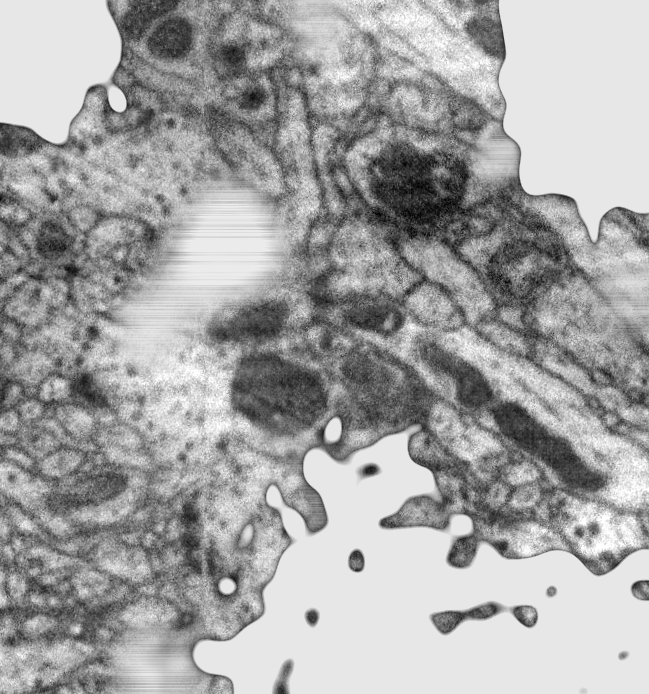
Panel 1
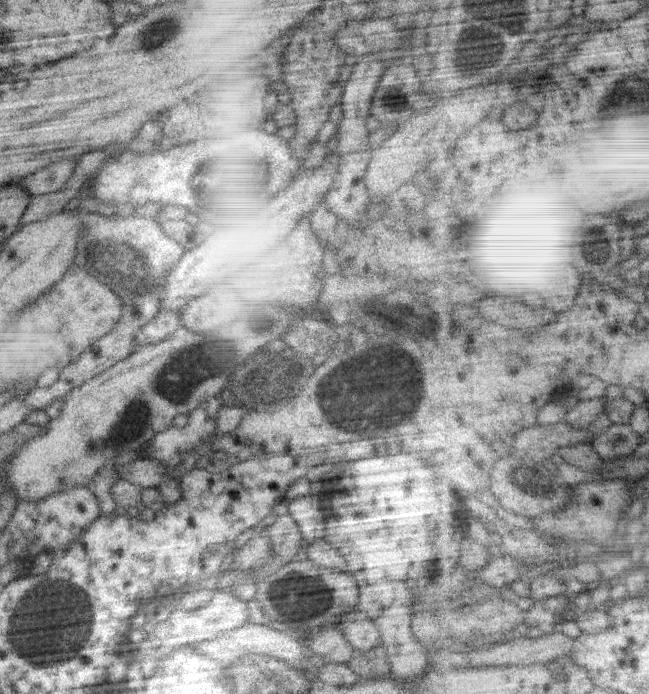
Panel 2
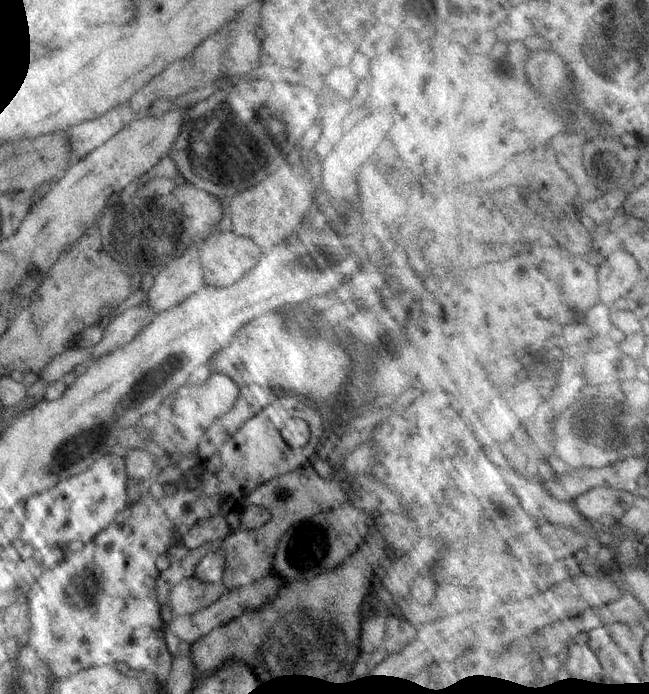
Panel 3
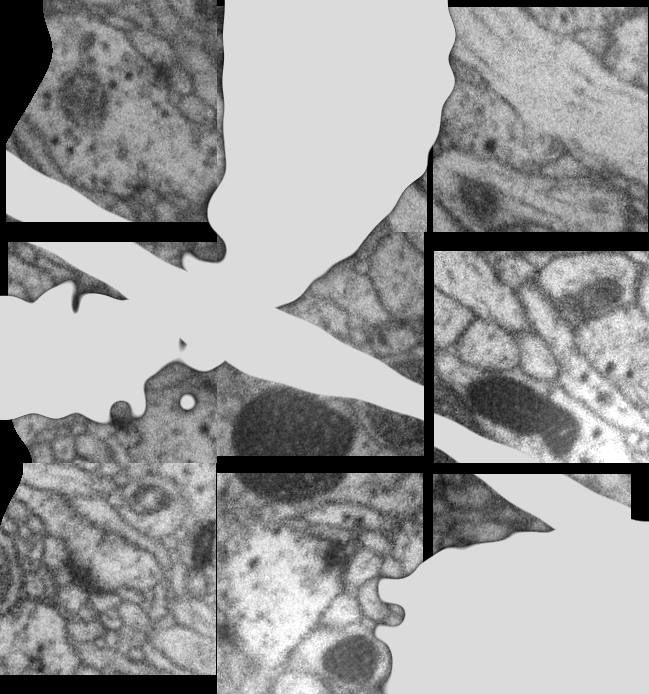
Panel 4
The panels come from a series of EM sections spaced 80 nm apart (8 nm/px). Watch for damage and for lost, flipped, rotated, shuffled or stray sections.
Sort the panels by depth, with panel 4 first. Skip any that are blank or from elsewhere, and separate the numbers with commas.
4, 2, 1, 3

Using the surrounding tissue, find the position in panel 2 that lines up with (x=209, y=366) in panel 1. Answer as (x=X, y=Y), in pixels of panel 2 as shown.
(x=439, y=366)

